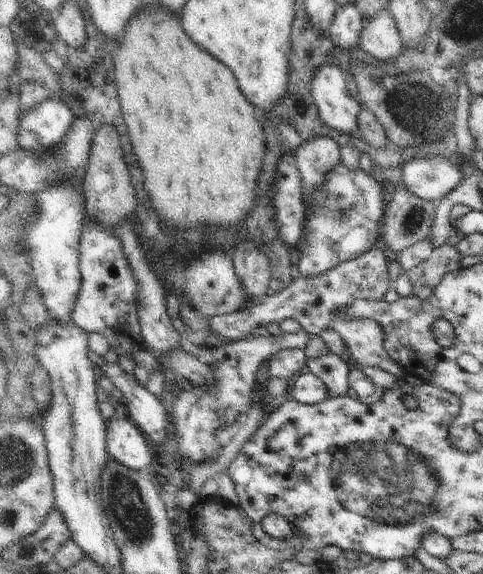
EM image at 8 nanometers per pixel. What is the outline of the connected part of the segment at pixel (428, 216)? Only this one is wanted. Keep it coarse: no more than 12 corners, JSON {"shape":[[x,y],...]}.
{"shape":[[398,185],[383,245],[399,252],[426,239],[432,201]]}

